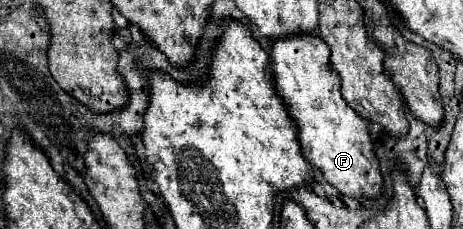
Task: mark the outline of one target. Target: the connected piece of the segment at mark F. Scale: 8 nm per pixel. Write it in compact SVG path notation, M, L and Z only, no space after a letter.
M313 33L277 39L271 53L275 91L299 127L299 143L305 159L323 173L325 181L345 197L375 199L383 193L383 177L369 127L341 97L341 77L331 69L329 57L331 49Z

